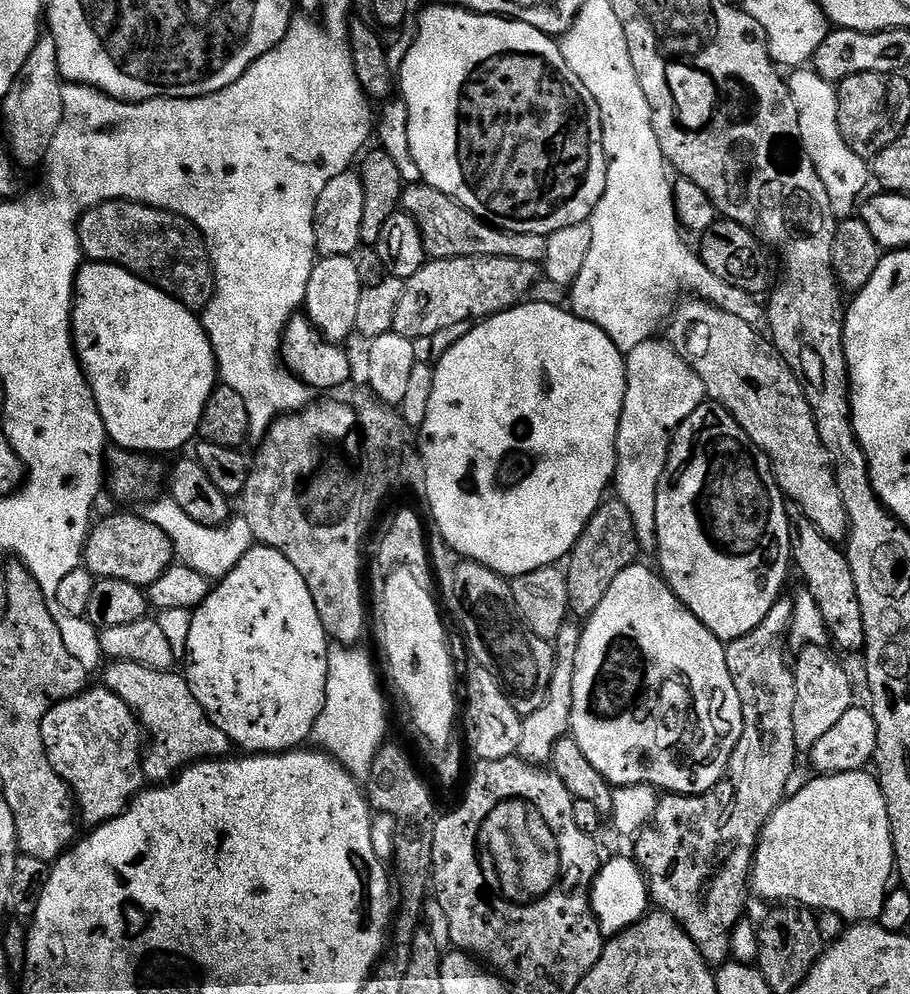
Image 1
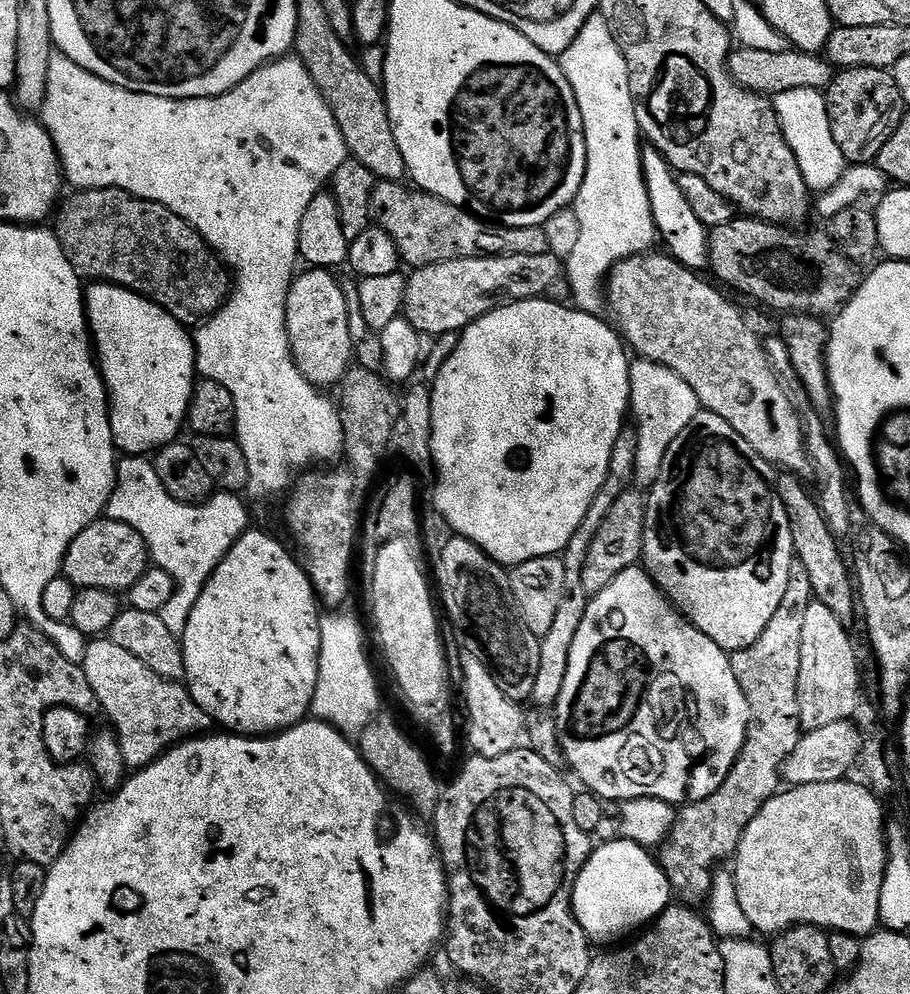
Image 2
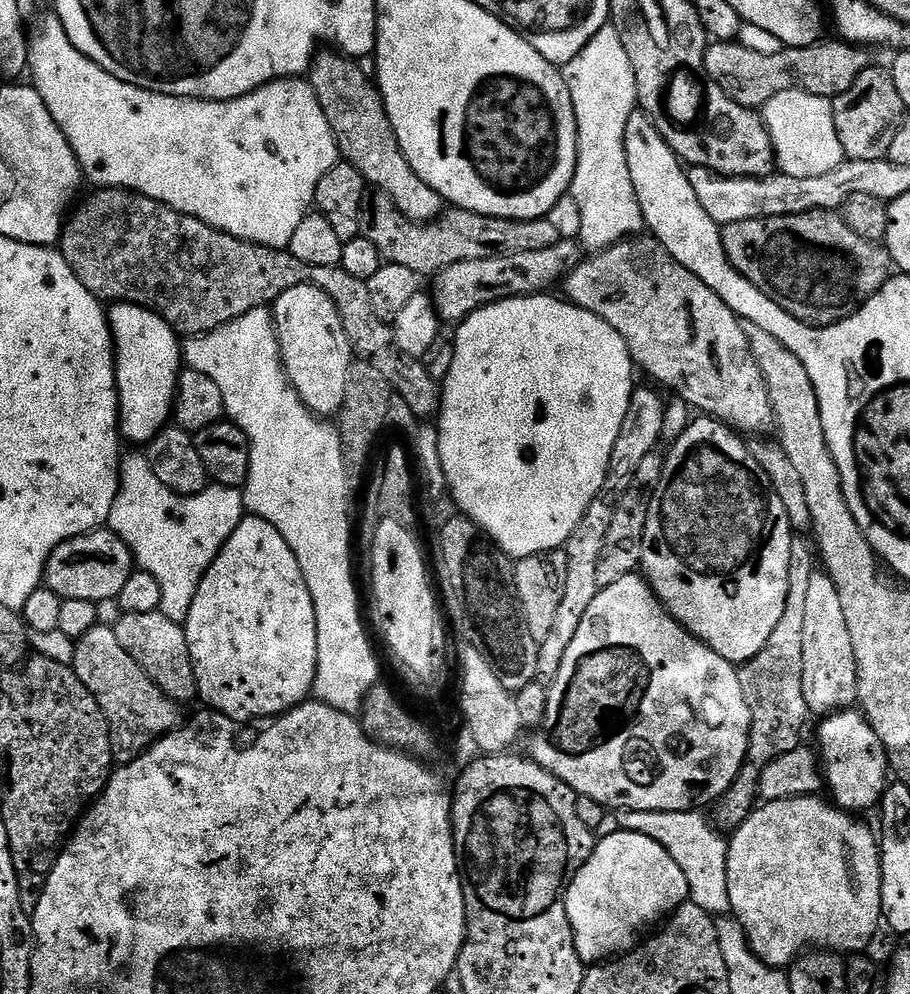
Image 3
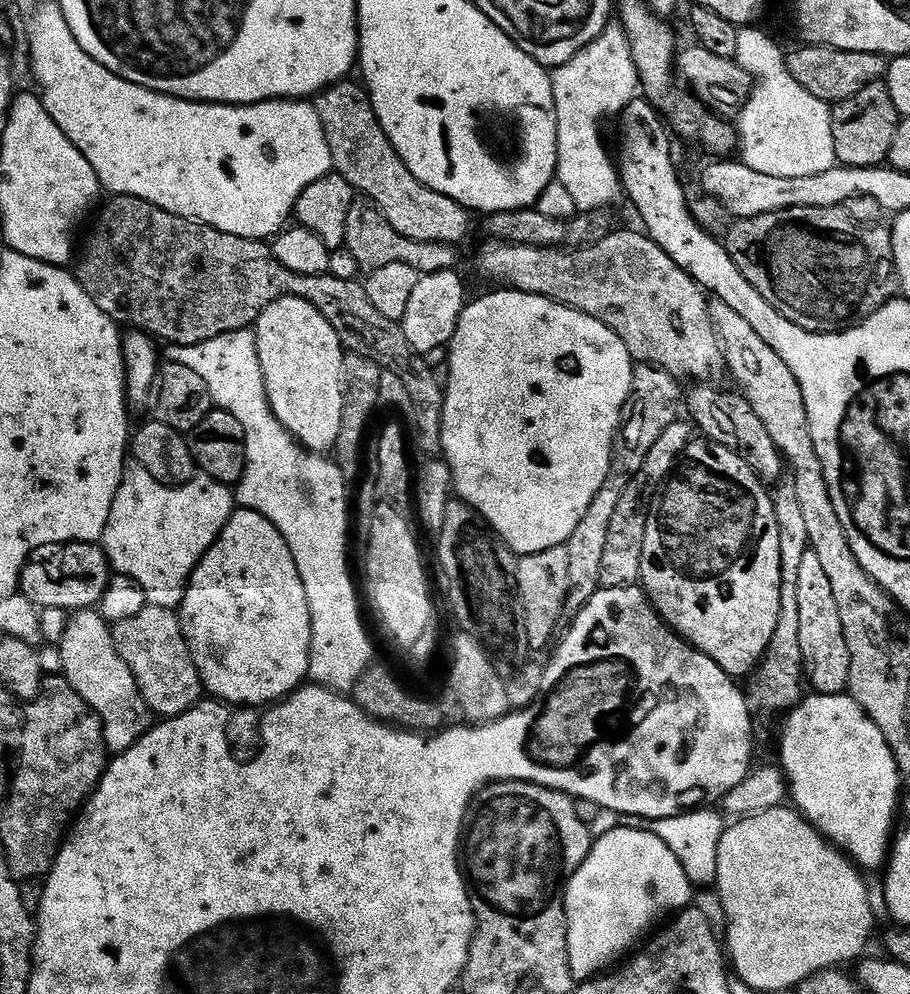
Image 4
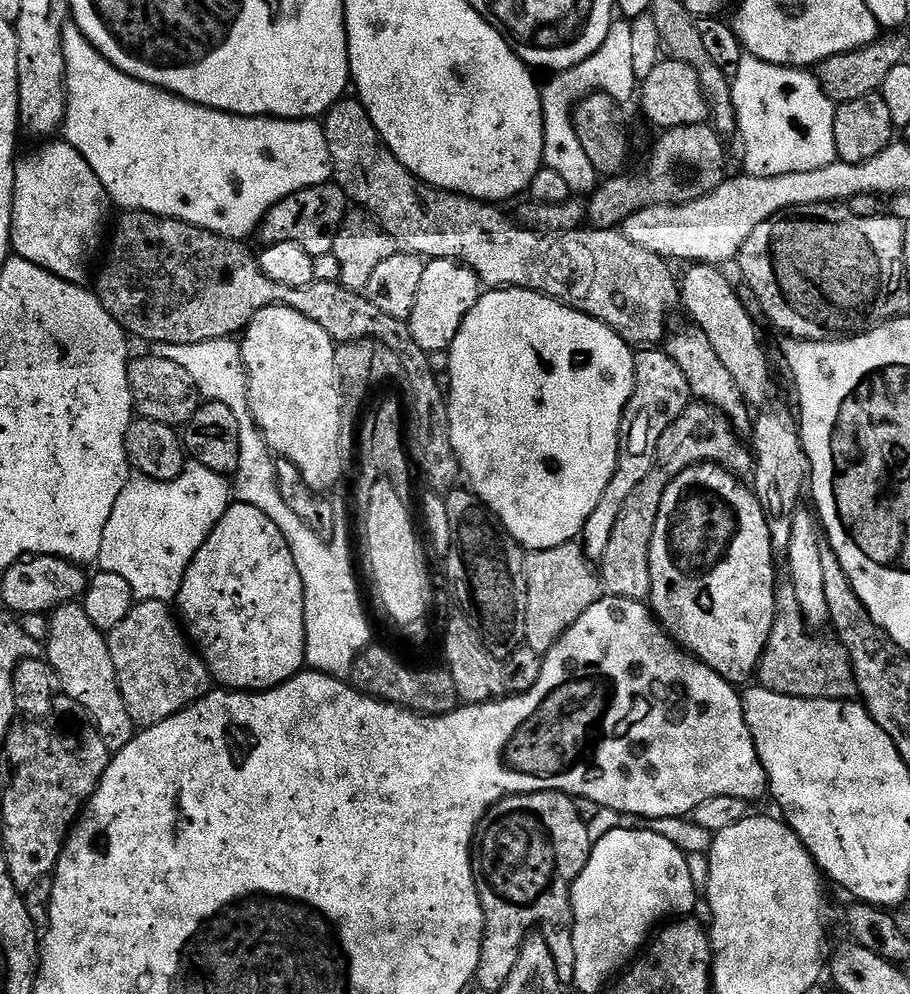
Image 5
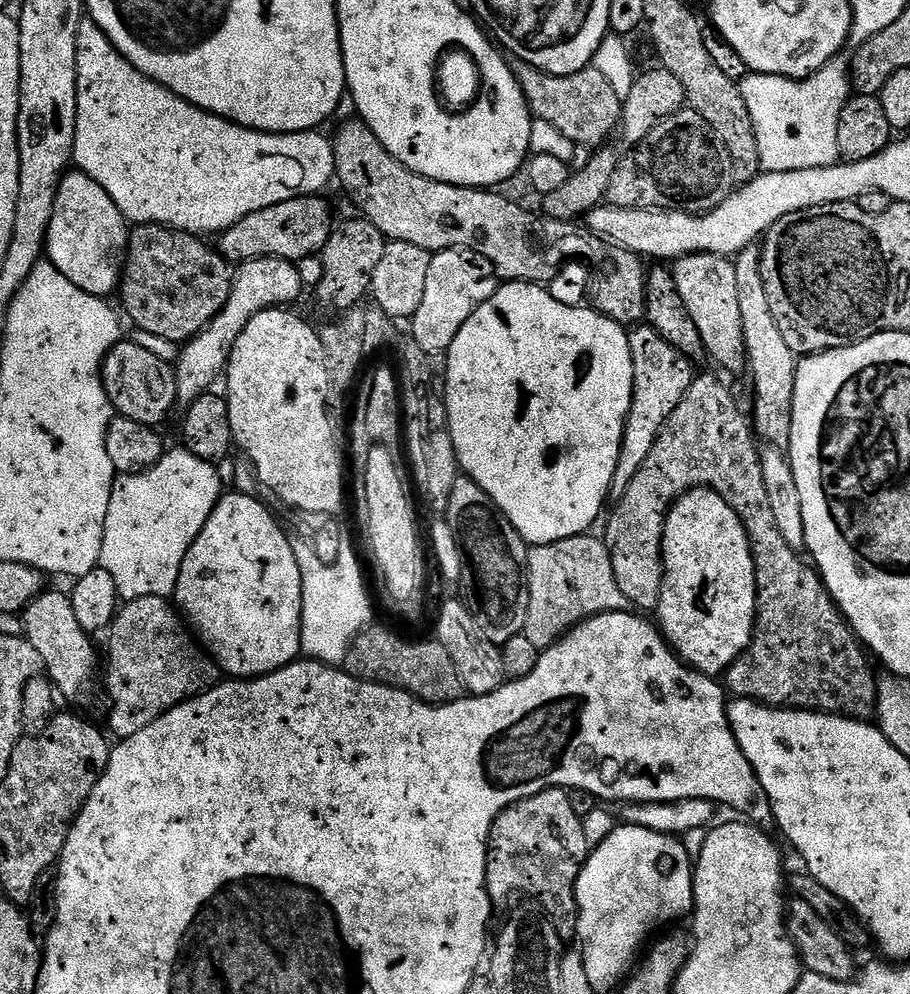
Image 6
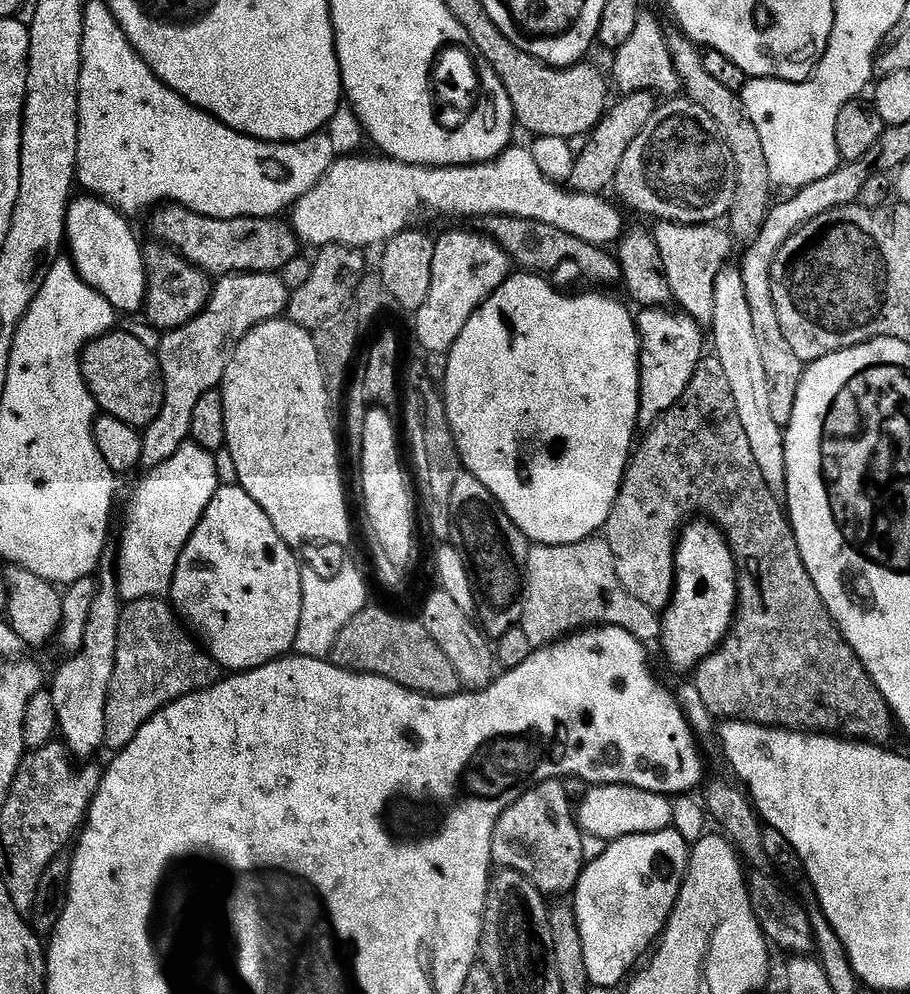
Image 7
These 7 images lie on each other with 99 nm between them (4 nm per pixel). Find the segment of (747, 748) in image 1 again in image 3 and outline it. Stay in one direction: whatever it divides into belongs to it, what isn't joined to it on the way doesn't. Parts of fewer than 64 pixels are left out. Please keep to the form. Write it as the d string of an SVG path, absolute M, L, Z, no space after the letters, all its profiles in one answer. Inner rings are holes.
M804 538L793 539L788 597L782 618L778 618L778 626L774 626L774 634L770 634L770 642L766 642L764 649L753 660L746 661L738 668L738 682L742 682L746 706L750 706L752 733L748 736L747 763L737 774L732 789L714 805L714 824L720 830L739 828L741 822L753 812L758 804L761 766L778 758L783 752L801 747L800 731L804 723L810 720L808 707L802 698L802 634L806 618L806 590L810 590L810 578L814 571L814 552L810 544L809 548Z

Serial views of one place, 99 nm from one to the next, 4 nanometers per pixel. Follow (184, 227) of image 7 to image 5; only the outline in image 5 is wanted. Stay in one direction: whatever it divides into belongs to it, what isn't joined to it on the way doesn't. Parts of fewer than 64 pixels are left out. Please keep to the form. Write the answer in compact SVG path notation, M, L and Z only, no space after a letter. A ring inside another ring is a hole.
M329 182L310 186L301 192L282 198L270 211L264 215L264 222L258 229L260 244L267 246L284 242L292 242L302 246L306 254L318 257L330 254L334 246L334 238L338 238L338 230L344 217L350 211L348 196L341 190L339 184Z

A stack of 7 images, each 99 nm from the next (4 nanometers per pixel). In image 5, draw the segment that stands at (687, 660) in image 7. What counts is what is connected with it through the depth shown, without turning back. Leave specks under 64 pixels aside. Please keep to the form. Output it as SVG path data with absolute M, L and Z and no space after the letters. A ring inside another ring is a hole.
M695 464L682 474L678 474L666 486L666 494L662 494L662 502L658 506L658 522L654 522L654 538L650 542L650 586L652 594L650 607L657 620L660 621L665 632L686 652L692 653L697 660L701 660L710 670L714 670L726 682L737 686L744 686L748 680L757 675L760 659L766 650L766 642L770 638L770 630L776 621L776 560L772 551L770 526L766 522L766 514L758 502L755 491L744 485L745 481L735 472L721 468L719 464Z

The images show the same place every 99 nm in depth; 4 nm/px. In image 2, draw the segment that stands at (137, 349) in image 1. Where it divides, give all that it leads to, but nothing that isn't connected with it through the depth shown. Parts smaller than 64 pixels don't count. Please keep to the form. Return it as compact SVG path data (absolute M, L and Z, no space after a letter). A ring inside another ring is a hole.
M89 283L84 307L94 337L100 372L104 376L104 385L108 387L108 413L116 447L129 456L155 454L179 437L176 435L180 427L185 427L188 419L192 391L198 383L193 333L153 300L147 300L145 296L117 284Z

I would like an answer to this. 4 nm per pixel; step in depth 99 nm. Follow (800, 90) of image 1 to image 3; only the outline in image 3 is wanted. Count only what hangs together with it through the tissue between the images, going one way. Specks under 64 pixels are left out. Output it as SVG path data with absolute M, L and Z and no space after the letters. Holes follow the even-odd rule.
M783 92L778 94L763 109L762 119L772 139L772 151L779 171L785 176L794 178L818 178L822 174L830 174L845 163L846 157L842 144L838 142L836 127L832 118L834 108L823 96L811 96L805 92Z

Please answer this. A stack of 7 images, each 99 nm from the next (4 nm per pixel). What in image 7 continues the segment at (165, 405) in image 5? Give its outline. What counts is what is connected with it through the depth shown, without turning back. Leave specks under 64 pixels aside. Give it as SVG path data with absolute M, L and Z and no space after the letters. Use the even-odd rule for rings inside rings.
M113 330L97 340L92 340L84 347L84 355L80 357L82 374L86 378L86 386L90 394L96 400L96 407L105 416L113 416L138 430L143 430L162 414L162 402L164 401L164 379L160 369L160 357L152 352L132 332L120 332Z

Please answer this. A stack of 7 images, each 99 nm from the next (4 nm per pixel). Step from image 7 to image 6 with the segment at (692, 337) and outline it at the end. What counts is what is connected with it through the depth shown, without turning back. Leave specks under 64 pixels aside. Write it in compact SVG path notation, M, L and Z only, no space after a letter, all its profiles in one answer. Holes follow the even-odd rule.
M647 322L633 327L628 332L630 342L630 358L634 366L634 382L632 383L632 405L624 423L624 437L618 454L618 466L614 470L612 490L613 501L626 494L626 486L634 482L634 474L642 470L642 462L646 462L650 450L658 442L658 434L662 434L662 426L678 410L678 402L686 398L686 390L690 390L694 379L693 361L689 360L666 340L658 330L654 330Z

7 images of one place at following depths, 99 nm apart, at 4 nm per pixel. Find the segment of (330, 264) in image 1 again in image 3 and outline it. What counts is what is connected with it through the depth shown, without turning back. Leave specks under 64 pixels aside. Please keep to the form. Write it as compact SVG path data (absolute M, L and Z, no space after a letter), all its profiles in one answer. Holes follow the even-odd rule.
M303 284L286 290L271 305L276 321L276 337L280 343L280 360L288 373L292 389L300 396L313 416L332 418L344 405L346 378L354 363L352 343L344 329L338 306L318 286Z

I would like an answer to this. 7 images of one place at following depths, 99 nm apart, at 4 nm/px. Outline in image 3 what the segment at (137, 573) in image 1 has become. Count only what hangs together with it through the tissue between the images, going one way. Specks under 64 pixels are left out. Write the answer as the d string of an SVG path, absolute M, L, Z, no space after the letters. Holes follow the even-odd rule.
M111 530L87 532L62 542L53 550L44 565L43 583L61 600L77 600L103 605L103 600L115 601L122 586L130 582L134 571L132 551Z

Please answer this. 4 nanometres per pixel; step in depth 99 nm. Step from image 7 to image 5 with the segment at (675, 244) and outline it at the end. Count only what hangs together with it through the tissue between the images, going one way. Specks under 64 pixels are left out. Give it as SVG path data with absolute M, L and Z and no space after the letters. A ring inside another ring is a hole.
M696 264L689 267L685 276L682 276L682 308L690 317L692 323L699 326L706 338L710 338L710 343L714 345L714 351L717 352L718 358L730 370L734 382L738 382L738 390L742 390L745 400L749 405L764 404L768 400L768 395L772 392L772 372L768 369L768 356L764 353L764 348L760 345L760 336L756 333L756 324L752 321L752 316L748 313L746 305L740 301L740 296L736 293L736 288L723 276L719 267L711 264Z

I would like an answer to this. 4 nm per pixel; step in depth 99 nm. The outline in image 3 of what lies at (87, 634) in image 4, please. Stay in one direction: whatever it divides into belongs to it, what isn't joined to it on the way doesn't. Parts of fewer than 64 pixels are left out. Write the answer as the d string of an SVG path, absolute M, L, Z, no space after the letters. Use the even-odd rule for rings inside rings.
M97 626L90 629L81 640L75 641L76 657L71 667L76 669L78 678L90 694L102 706L102 714L106 714L106 722L110 730L110 746L112 759L117 765L130 763L148 751L156 741L175 732L181 727L181 705L166 695L150 677L122 650L116 637L115 627Z

